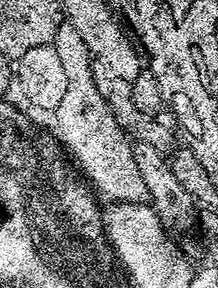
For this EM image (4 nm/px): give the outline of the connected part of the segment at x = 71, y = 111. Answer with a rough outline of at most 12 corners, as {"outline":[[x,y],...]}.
{"outline":[[73,24],[54,47],[68,78],[60,143],[105,201],[149,195]]}

